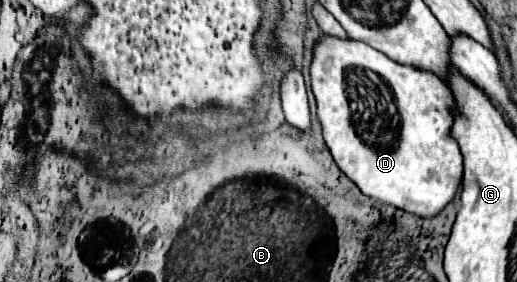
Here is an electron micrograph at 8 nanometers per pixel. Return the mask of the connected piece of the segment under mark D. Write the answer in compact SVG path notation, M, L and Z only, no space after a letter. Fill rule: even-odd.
M321 33L313 45L309 73L325 145L337 167L353 179L365 195L419 217L433 217L451 203L463 177L463 159L457 141L451 139L453 97L439 77L421 73L421 69L409 69L409 65L397 65L363 41L339 39L325 33Z

